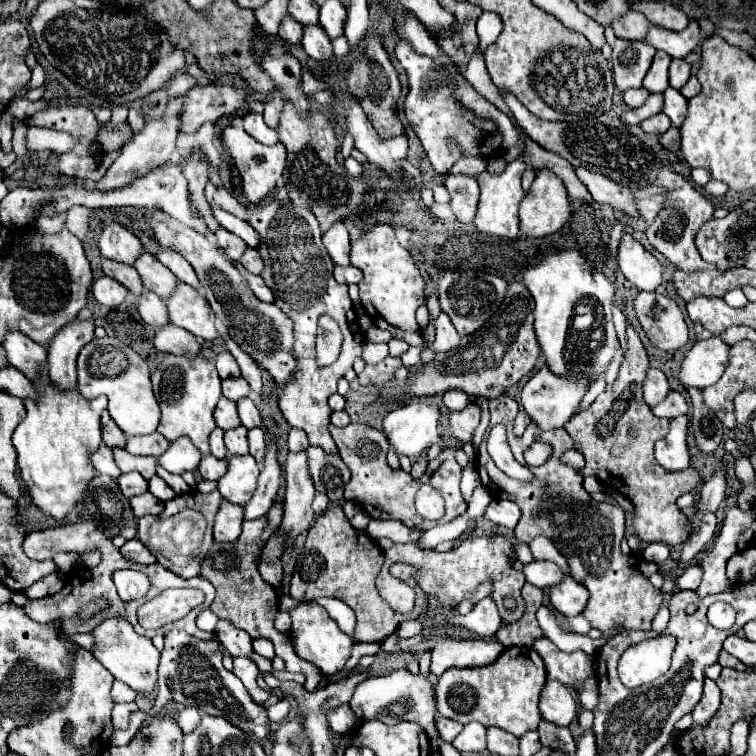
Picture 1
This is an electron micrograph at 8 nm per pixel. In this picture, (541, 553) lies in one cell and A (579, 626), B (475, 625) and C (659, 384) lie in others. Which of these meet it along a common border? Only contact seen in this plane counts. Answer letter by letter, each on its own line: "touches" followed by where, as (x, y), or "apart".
A: apart
B: apart
C: apart

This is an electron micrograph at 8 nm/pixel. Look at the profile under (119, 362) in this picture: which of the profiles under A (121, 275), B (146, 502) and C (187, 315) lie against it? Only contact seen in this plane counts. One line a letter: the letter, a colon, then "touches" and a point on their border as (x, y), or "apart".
A: apart
B: apart
C: apart

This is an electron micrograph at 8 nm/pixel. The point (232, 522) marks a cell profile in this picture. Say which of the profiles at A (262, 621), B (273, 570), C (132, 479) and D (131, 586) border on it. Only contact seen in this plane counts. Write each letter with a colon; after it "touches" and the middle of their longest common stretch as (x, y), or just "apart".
A: touches (235, 538)
B: apart
C: apart
D: apart

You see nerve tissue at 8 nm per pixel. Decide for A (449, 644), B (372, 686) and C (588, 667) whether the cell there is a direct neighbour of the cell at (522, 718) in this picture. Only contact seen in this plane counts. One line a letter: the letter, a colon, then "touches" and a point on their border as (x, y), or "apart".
A: touches (472, 667)
B: touches (435, 697)
C: touches (541, 659)

